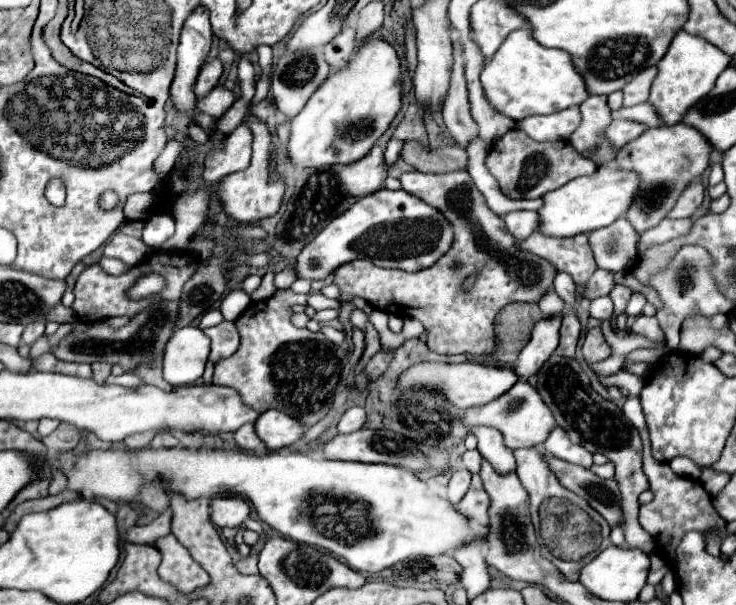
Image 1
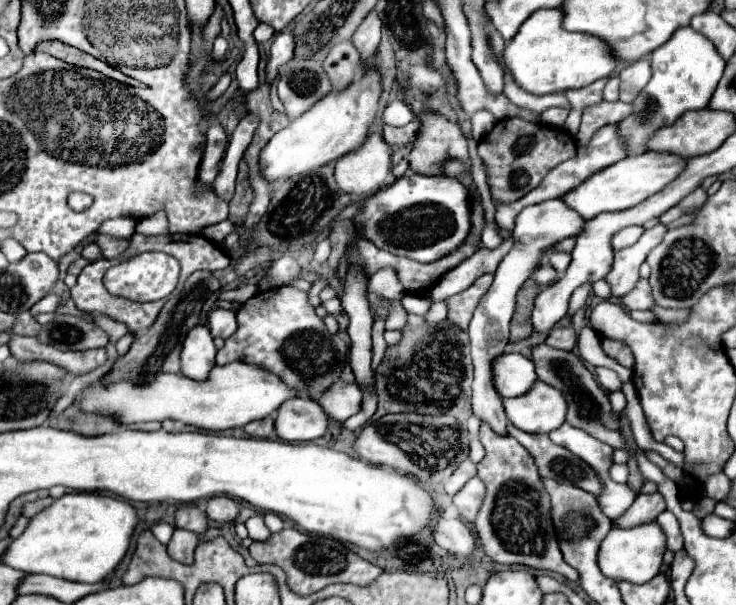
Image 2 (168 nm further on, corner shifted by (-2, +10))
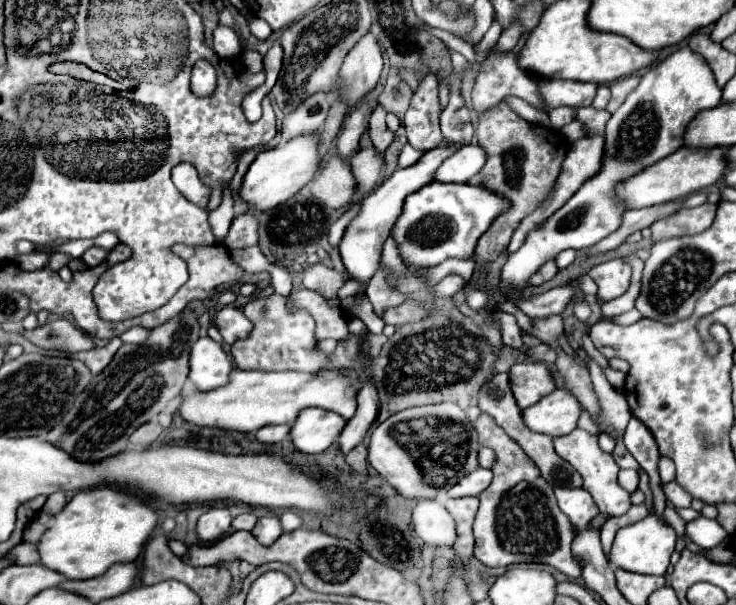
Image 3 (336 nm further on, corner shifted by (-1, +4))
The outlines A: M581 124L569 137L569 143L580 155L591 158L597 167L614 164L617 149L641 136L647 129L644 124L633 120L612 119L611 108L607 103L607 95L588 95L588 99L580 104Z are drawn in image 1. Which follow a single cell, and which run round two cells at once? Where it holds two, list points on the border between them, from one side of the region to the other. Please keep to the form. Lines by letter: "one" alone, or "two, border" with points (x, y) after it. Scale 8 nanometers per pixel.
A: two, border (613, 119), (607, 126), (604, 134), (616, 149)

